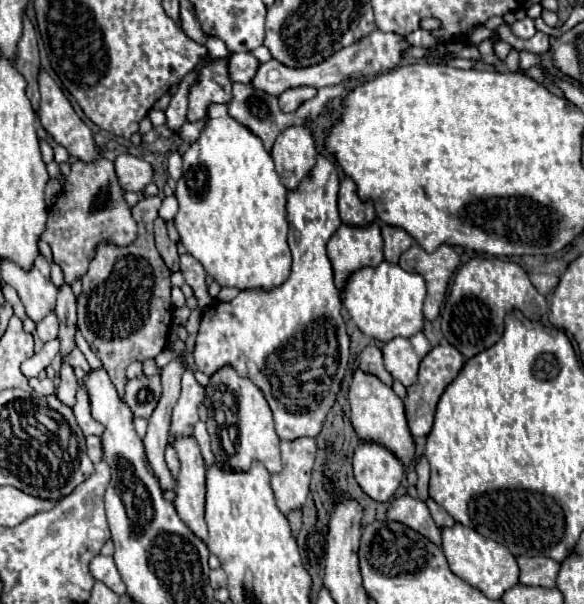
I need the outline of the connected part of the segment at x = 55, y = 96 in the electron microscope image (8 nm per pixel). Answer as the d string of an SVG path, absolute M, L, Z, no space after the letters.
M39 73L39 93L41 93L41 101L39 101L39 121L45 127L45 131L55 139L55 143L63 145L71 157L77 157L83 163L91 163L99 159L99 151L93 139L91 129L81 121L81 117L75 113L75 109L71 107L69 99L63 95L63 91L57 87L57 83L45 73Z

